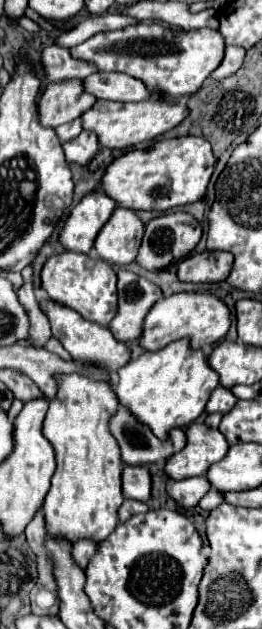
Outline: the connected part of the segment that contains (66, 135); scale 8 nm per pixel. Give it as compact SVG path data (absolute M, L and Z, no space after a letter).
M79 119L55 129L55 133L57 133L57 137L59 137L61 141L71 141L71 139L75 139L81 131L83 131L83 129L81 129L81 125L79 125Z

